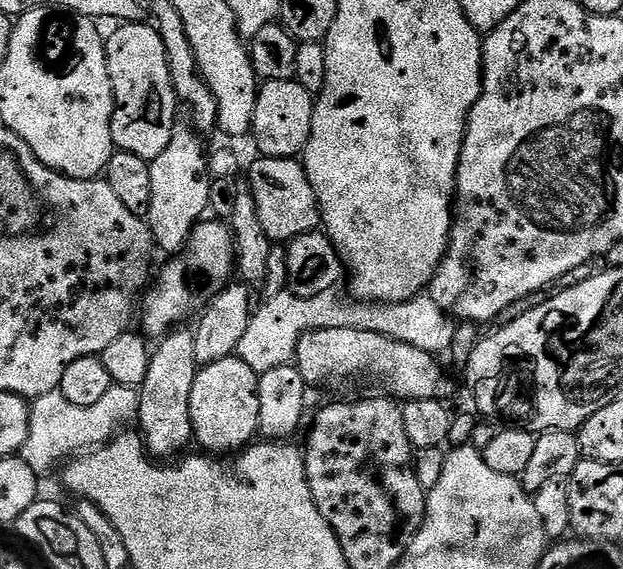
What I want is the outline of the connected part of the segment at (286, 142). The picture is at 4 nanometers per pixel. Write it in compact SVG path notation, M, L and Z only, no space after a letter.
M294 80L263 82L259 87L257 108L253 116L251 134L258 153L265 158L293 158L302 155L313 124L315 98Z

